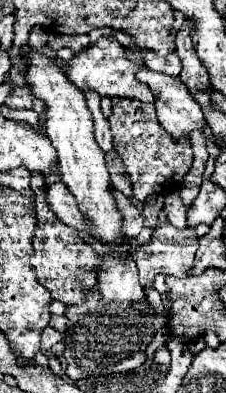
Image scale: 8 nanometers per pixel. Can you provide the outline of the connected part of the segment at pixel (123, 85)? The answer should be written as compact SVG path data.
M101 36L93 46L81 50L75 54L75 58L67 66L67 74L71 76L71 82L81 90L95 90L99 96L121 96L121 98L135 98L141 102L155 102L153 90L137 80L137 70L145 68L139 62L133 62L127 58L125 48L113 38L113 36Z

